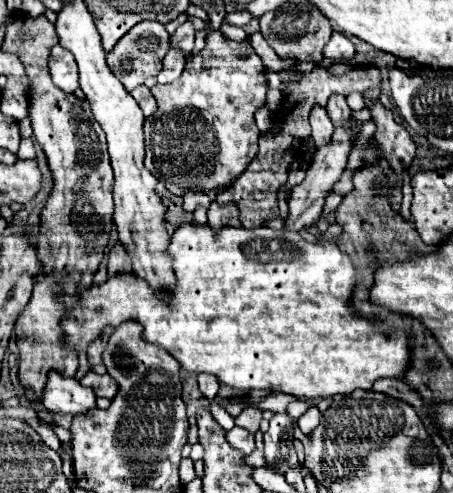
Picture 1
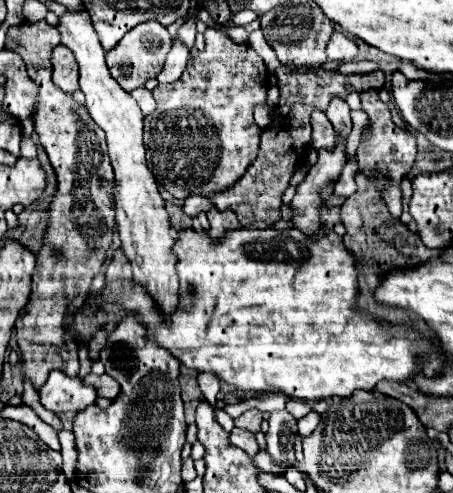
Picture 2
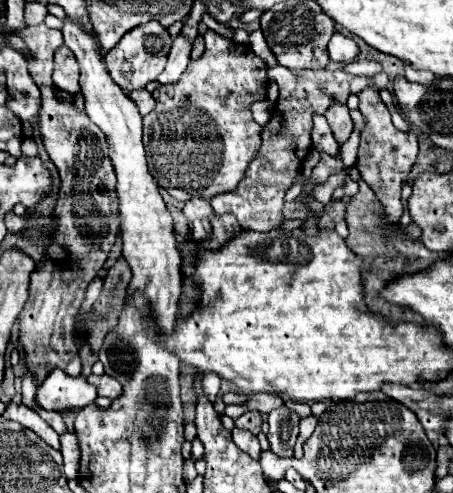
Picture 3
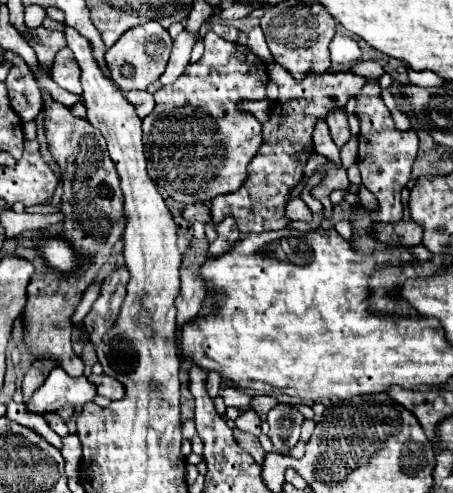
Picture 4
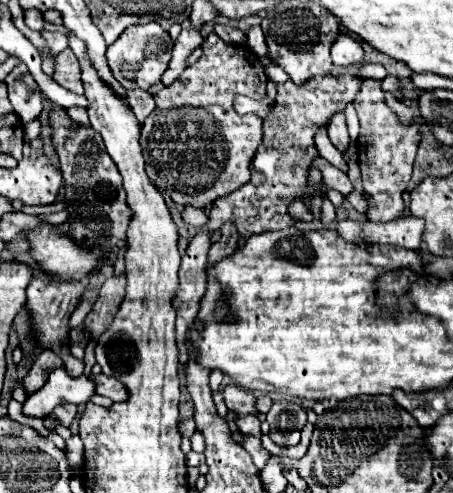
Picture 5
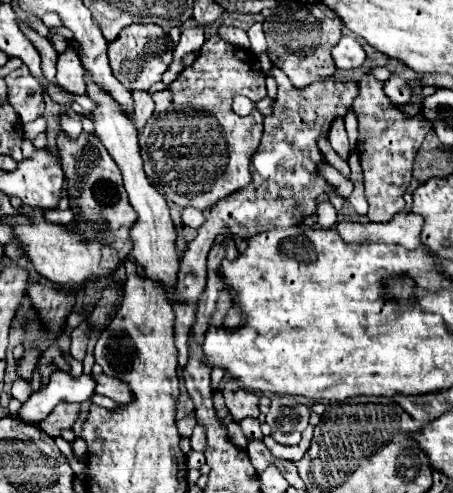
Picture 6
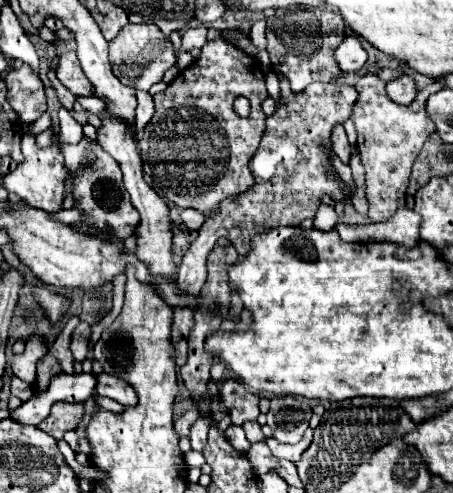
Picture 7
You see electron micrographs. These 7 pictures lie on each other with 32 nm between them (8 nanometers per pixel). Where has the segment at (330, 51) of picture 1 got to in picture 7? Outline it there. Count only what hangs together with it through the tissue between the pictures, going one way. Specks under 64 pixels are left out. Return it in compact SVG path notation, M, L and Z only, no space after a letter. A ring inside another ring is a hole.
M346 36L340 48L336 48L336 62L344 72L360 72L366 60L368 60L368 54L356 36Z

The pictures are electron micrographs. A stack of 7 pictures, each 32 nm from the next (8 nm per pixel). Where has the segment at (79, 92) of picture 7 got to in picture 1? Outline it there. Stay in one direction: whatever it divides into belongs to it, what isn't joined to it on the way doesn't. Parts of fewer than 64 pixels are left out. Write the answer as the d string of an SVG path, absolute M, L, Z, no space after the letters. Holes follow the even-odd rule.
M58 44L56 48L52 48L48 64L50 64L52 82L58 88L62 88L64 92L74 92L78 88L78 66L72 52L68 52Z

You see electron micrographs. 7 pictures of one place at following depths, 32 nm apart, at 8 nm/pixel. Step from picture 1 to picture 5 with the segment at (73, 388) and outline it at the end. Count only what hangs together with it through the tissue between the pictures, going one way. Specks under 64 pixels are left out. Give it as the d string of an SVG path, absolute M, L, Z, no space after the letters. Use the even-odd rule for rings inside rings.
M56 368L50 372L46 384L28 396L22 414L30 418L46 418L58 404L84 404L94 394L94 382L88 376L72 378L66 370Z

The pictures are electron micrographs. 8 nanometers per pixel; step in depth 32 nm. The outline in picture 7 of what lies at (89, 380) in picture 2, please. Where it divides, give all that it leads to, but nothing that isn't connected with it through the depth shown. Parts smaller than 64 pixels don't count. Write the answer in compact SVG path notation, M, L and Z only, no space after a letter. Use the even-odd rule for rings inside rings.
M100 374L98 376L98 386L96 386L100 396L108 396L124 406L136 406L138 404L138 396L134 392L134 388L118 378L118 376L108 376L108 374Z

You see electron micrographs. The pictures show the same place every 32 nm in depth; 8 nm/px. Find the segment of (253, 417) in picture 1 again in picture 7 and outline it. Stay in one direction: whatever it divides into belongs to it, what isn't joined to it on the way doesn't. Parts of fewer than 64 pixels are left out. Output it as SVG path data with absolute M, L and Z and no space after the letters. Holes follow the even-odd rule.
M248 422L248 424L244 424L242 428L244 428L244 432L246 432L248 442L264 442L264 440L266 440L258 422Z

